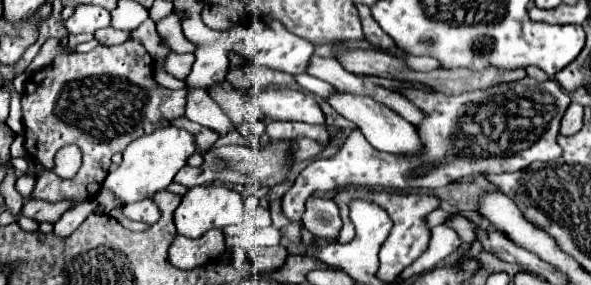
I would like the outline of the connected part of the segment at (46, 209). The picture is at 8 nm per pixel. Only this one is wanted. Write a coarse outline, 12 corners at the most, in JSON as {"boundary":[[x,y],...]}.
{"boundary":[[28,198],[22,216],[38,222],[58,222],[70,208],[70,200],[48,204]]}

